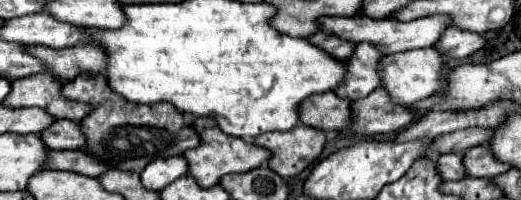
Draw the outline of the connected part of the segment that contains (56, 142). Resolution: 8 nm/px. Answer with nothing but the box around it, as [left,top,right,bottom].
[40,119,86,149]

